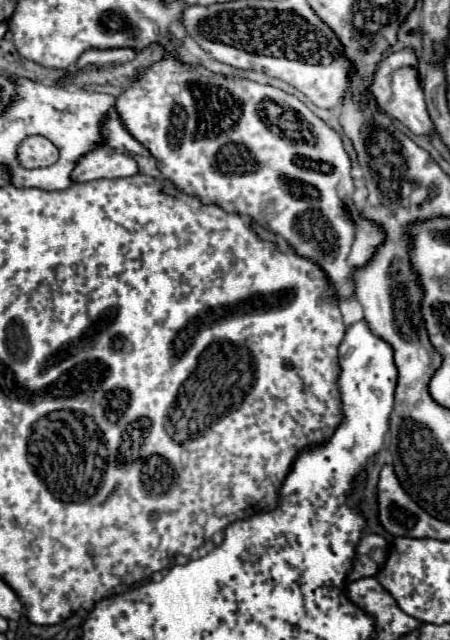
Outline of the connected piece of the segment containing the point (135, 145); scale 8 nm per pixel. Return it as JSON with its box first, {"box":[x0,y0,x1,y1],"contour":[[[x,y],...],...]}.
{"box":[103,109,149,155],"contour":[[[111,109],[107,113],[107,119],[103,123],[103,135],[105,135],[105,143],[113,149],[119,149],[119,147],[125,147],[129,153],[137,153],[137,155],[149,155],[149,151],[139,143],[135,141],[127,129],[123,127],[119,115],[115,109]]]}

